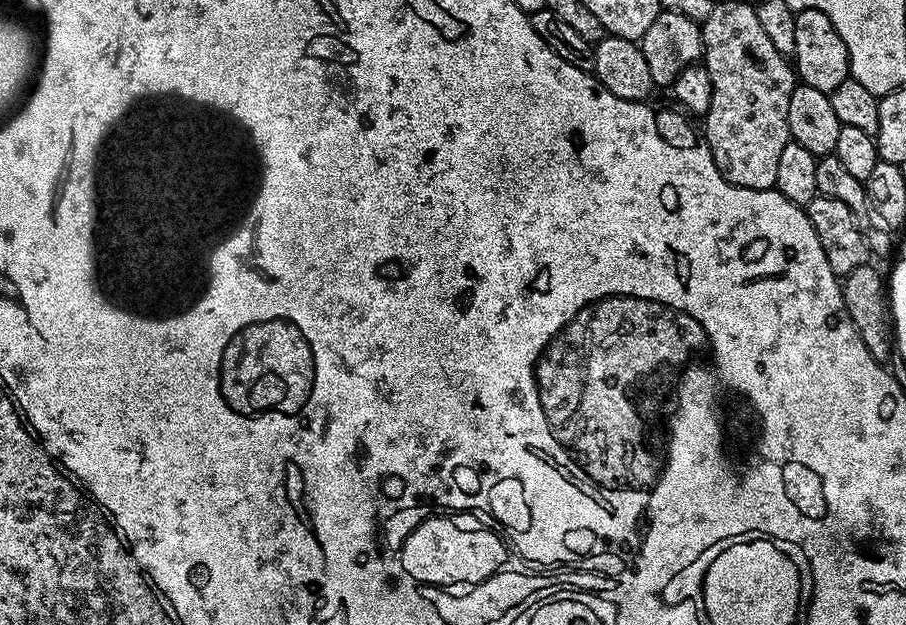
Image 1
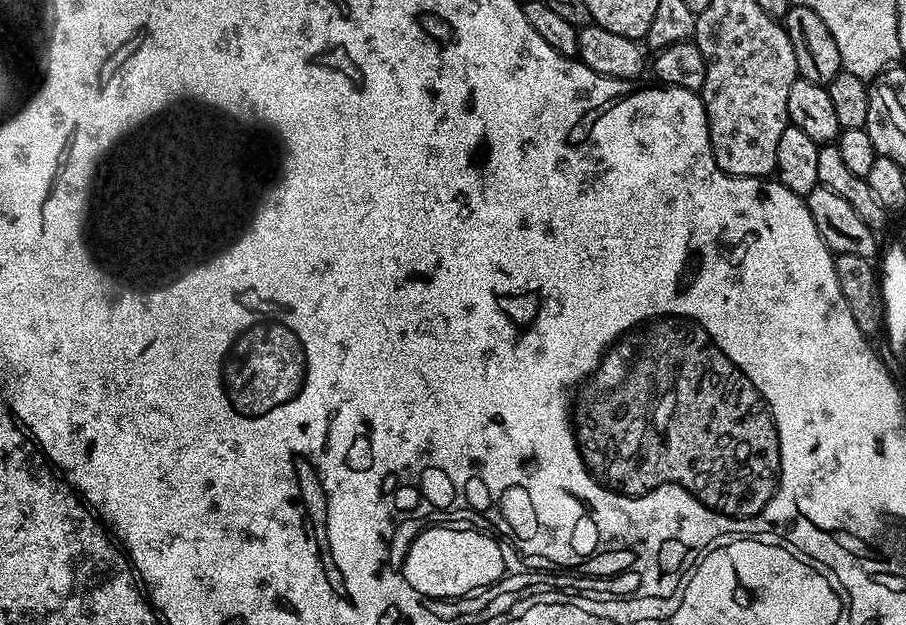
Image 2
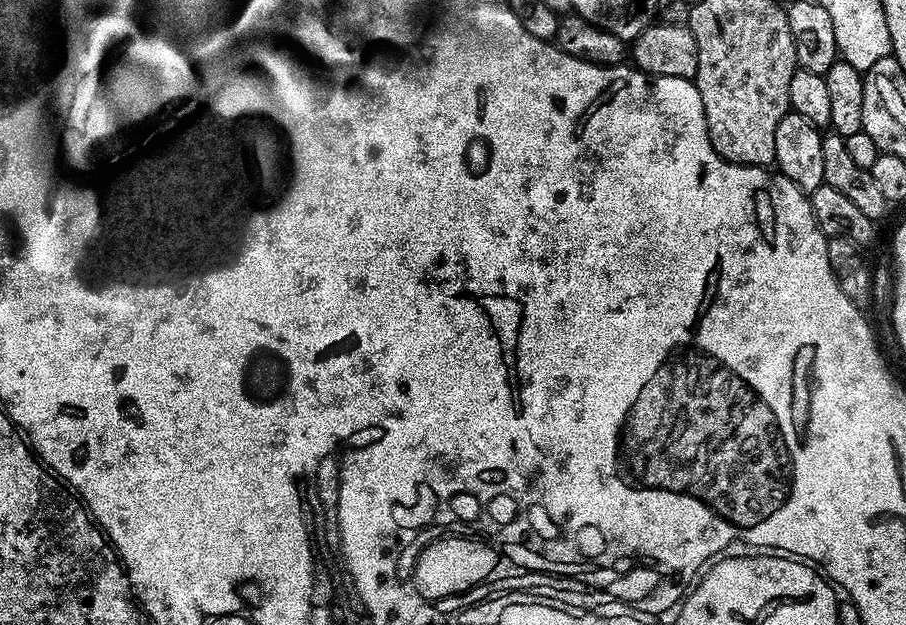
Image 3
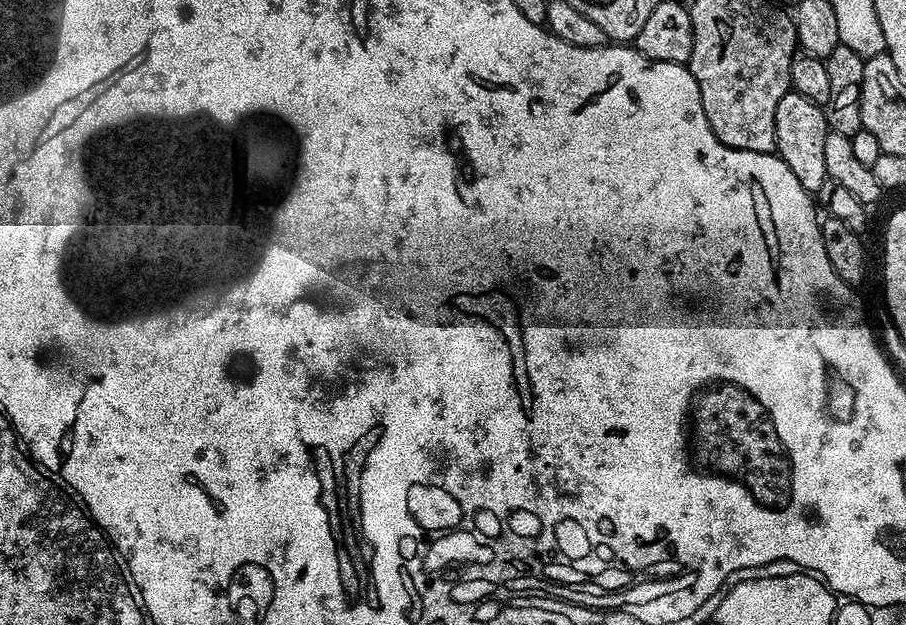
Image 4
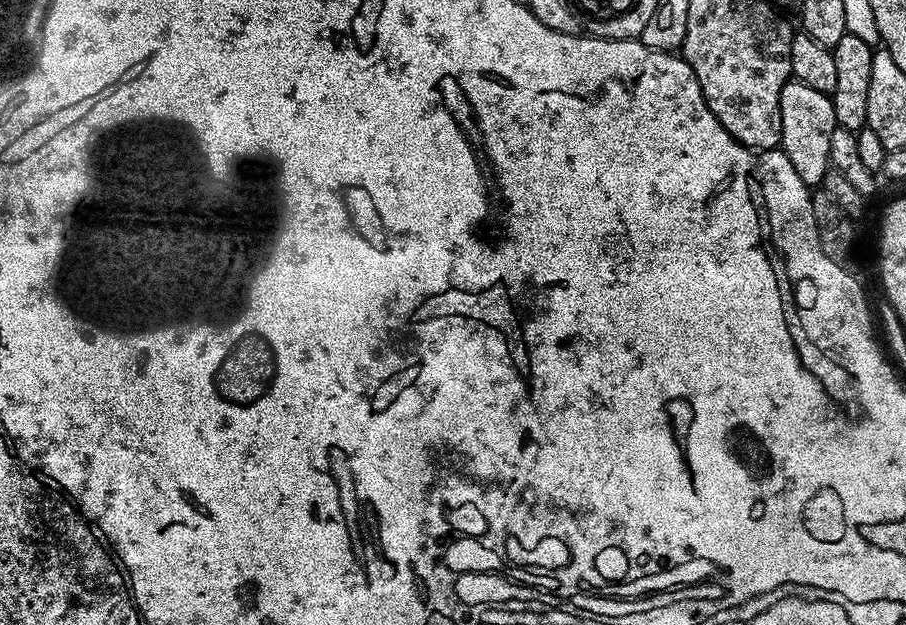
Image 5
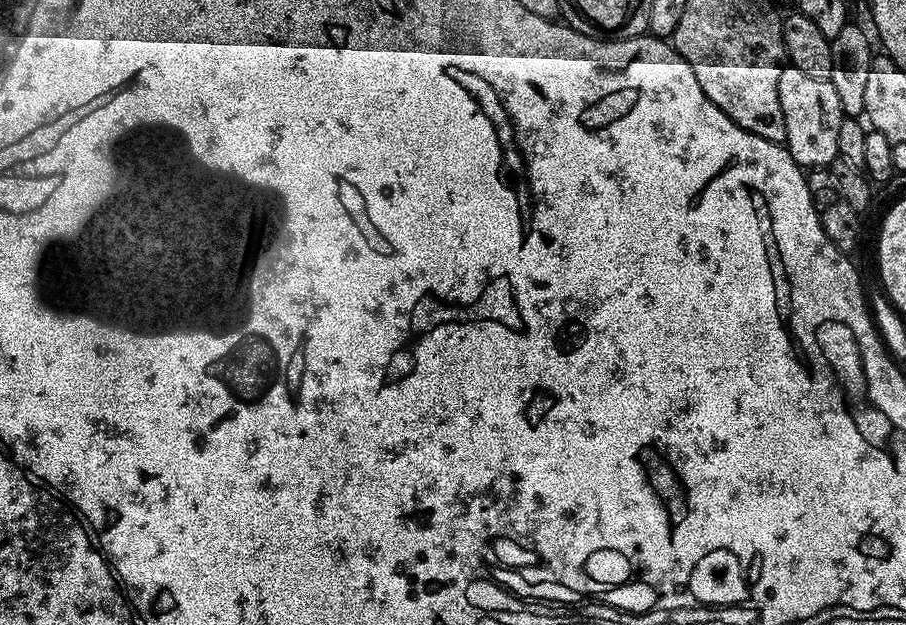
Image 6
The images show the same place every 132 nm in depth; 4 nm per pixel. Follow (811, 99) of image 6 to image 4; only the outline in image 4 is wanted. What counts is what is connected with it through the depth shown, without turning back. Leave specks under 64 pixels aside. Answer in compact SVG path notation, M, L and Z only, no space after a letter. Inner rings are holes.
M789 90L782 98L782 102L778 102L778 110L774 113L775 155L784 160L786 166L790 166L794 178L798 178L798 182L802 182L802 186L810 194L819 193L820 187L828 179L825 161L828 132L823 107L810 102L810 98L802 98L802 94Z

